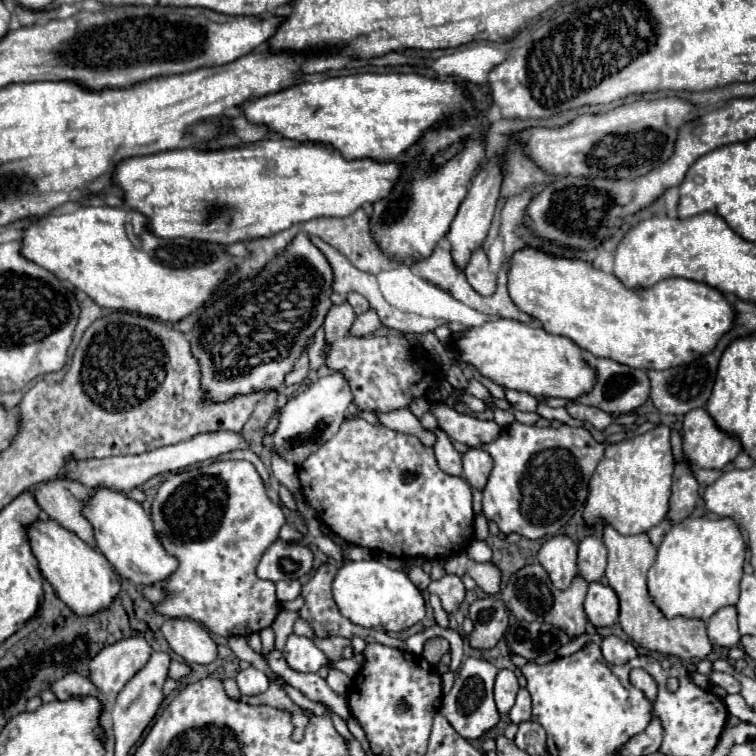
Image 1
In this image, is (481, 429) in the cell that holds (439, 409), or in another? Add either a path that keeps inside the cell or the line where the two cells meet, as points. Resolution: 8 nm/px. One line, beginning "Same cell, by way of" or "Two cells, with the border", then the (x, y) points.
Same cell, by way of (469, 424)

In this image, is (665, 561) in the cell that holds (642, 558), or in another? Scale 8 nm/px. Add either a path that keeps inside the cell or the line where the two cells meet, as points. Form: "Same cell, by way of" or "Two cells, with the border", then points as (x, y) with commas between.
Two cells, with the border (657, 547), (654, 565), (647, 573), (647, 587), (652, 598), (656, 601), (657, 607), (668, 618), (685, 616), (686, 618), (707, 621)

